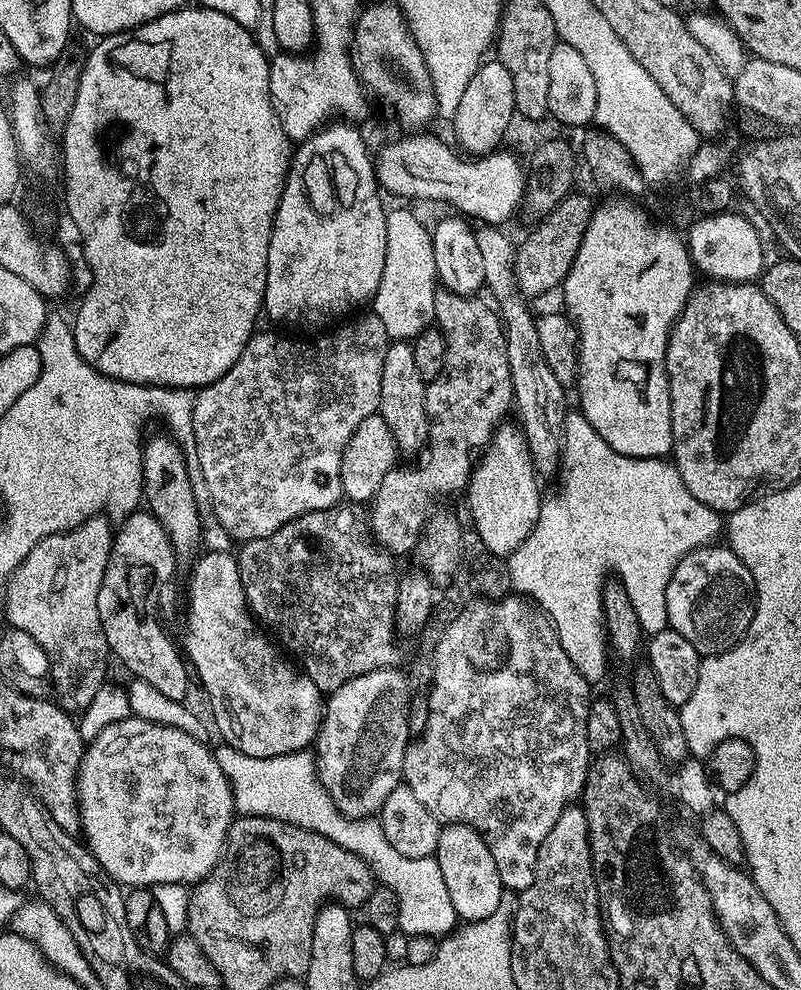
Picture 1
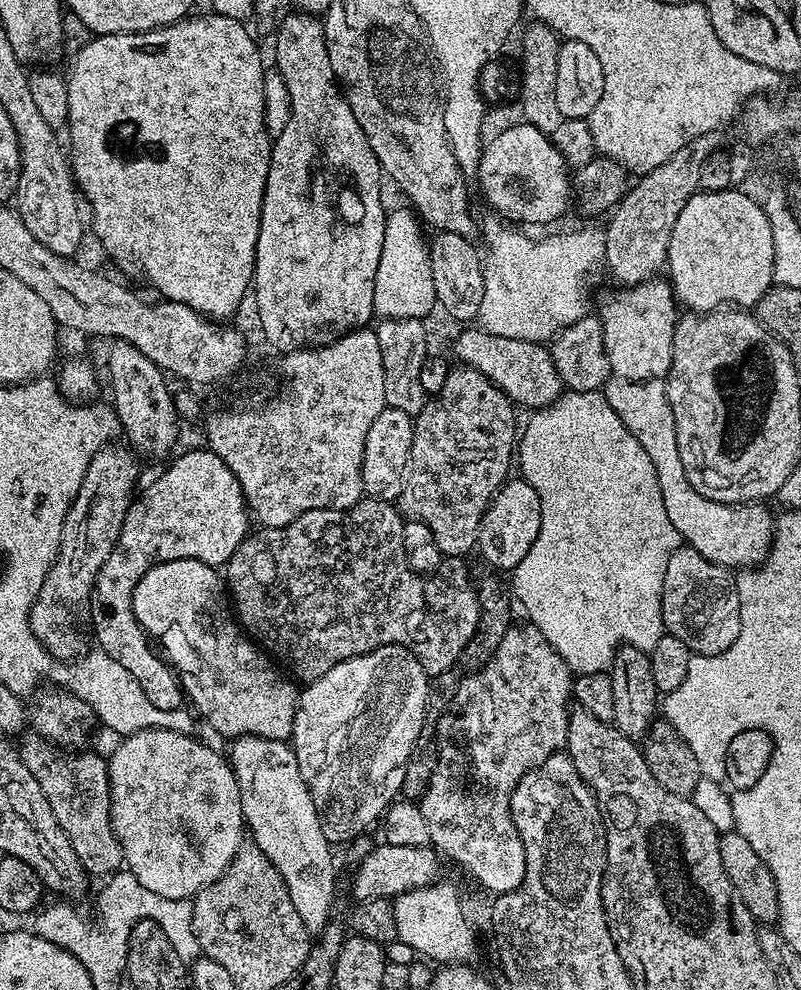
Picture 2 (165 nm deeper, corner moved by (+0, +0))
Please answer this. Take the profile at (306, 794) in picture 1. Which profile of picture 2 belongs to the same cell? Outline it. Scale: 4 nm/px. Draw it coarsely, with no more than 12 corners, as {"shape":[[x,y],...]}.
{"shape":[[452,884],[394,900],[396,939],[416,954],[472,952]]}

